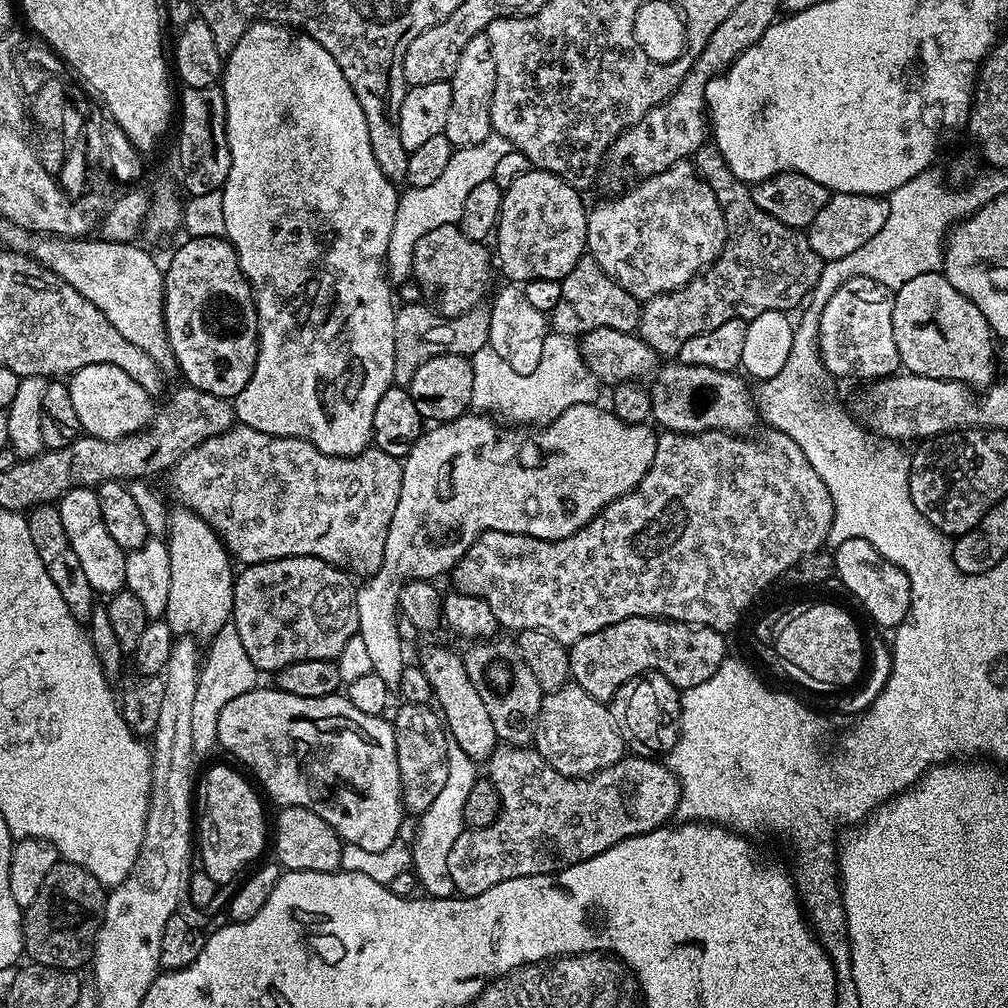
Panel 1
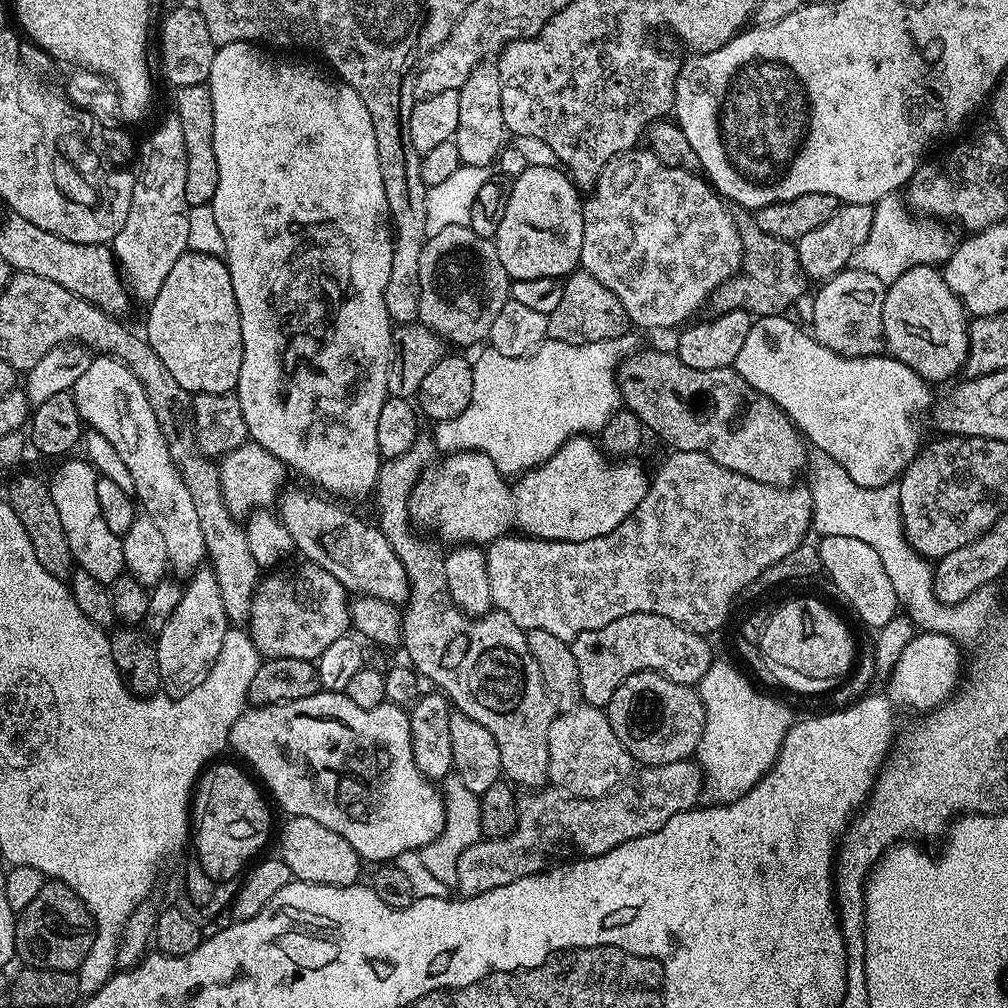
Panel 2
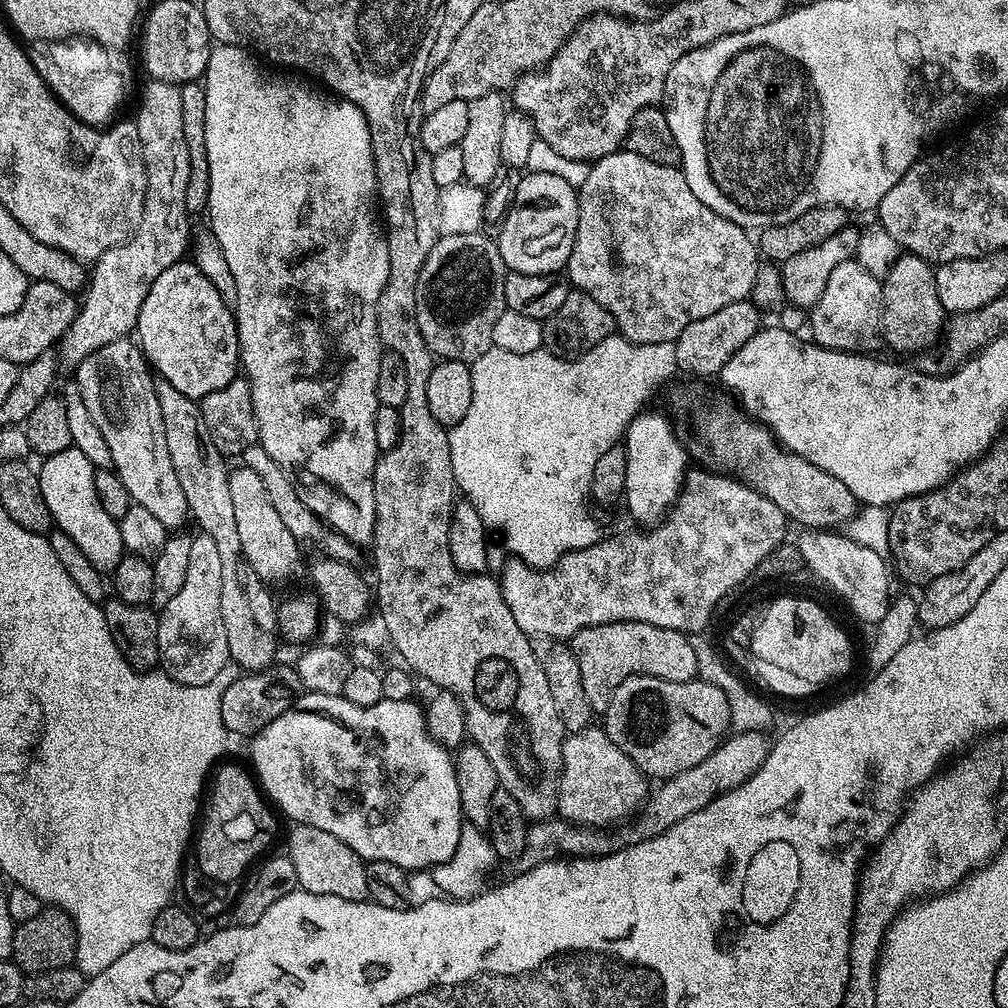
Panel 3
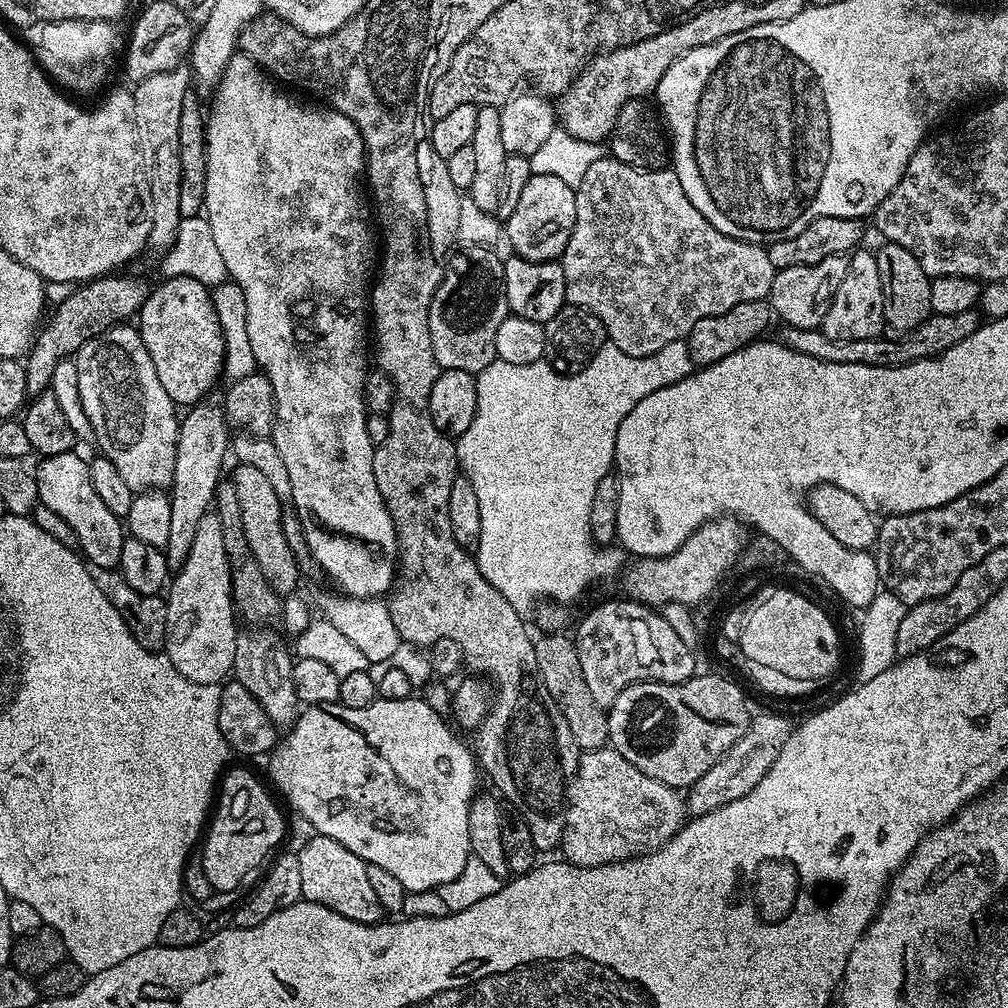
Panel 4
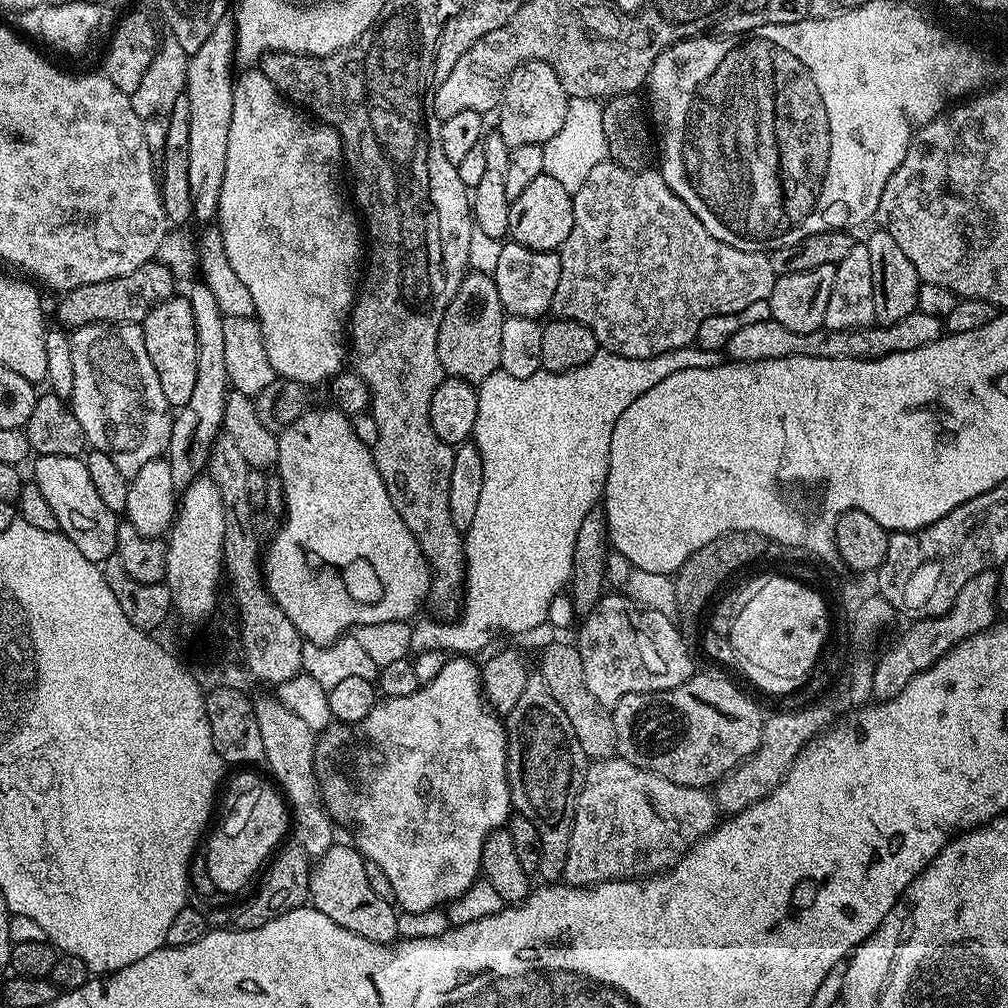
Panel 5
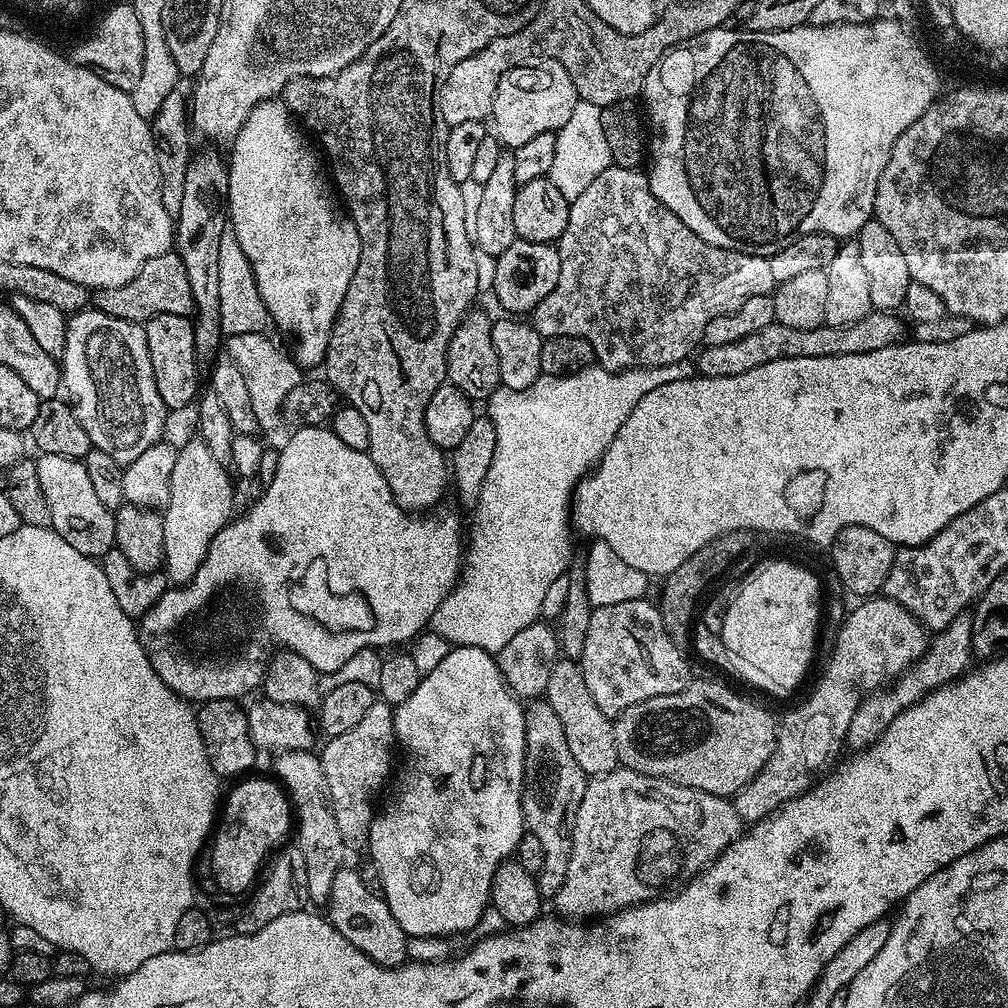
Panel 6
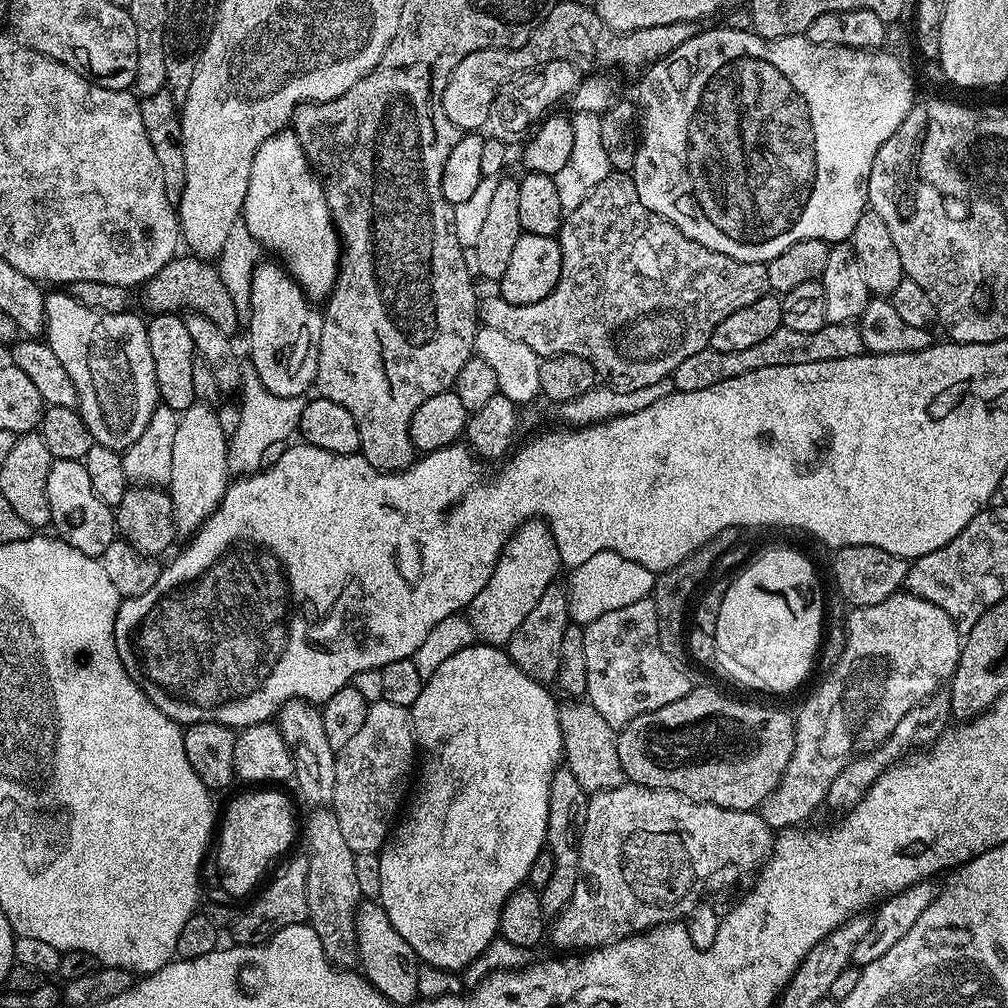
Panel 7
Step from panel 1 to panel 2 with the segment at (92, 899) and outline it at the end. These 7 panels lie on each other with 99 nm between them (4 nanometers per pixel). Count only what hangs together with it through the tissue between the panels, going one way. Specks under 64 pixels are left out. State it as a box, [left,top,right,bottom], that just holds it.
[16,880,94,972]

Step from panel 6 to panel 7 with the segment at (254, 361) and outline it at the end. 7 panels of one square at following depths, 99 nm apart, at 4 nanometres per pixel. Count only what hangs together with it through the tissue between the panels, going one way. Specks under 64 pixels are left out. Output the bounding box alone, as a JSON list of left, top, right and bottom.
[227,364,307,476]

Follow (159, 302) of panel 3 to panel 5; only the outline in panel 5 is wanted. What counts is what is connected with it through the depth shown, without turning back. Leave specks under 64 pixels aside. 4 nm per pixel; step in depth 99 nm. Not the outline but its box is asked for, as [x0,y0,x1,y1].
[142,295,198,410]

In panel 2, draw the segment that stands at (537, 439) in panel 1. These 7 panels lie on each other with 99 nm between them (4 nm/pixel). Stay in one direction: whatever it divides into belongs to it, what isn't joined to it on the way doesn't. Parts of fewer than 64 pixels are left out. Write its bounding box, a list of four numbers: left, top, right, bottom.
[410,434,650,546]

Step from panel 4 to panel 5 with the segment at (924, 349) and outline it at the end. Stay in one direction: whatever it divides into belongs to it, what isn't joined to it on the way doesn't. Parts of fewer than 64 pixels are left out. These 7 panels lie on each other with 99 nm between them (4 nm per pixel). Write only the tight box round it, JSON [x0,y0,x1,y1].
[726,311,942,362]

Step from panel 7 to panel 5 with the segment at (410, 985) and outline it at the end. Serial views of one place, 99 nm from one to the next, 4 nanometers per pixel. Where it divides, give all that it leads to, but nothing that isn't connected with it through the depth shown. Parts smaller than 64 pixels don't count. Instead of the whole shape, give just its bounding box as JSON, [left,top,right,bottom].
[308,842,398,944]

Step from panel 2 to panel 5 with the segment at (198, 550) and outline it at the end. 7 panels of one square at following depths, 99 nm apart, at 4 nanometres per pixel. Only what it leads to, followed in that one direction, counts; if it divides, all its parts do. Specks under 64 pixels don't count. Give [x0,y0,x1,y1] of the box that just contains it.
[70,324,173,478]

